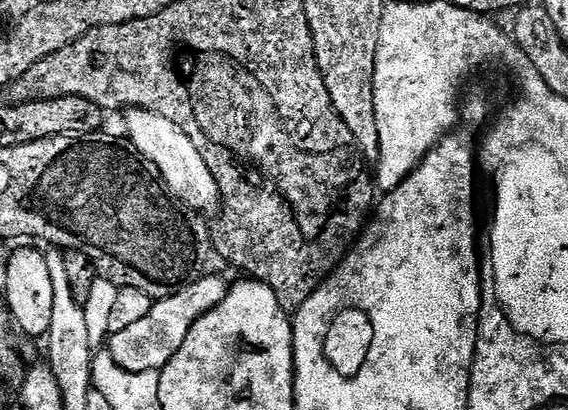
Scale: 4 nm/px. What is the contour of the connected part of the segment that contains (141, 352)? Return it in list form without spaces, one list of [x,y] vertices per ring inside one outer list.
[[[210,274],[196,278],[190,286],[180,286],[167,298],[158,299],[141,320],[134,322],[129,328],[111,334],[109,352],[113,360],[117,360],[117,364],[121,364],[121,368],[129,372],[162,370],[169,360],[173,360],[177,348],[185,344],[185,336],[189,336],[195,321],[212,310],[227,295],[229,282]]]

